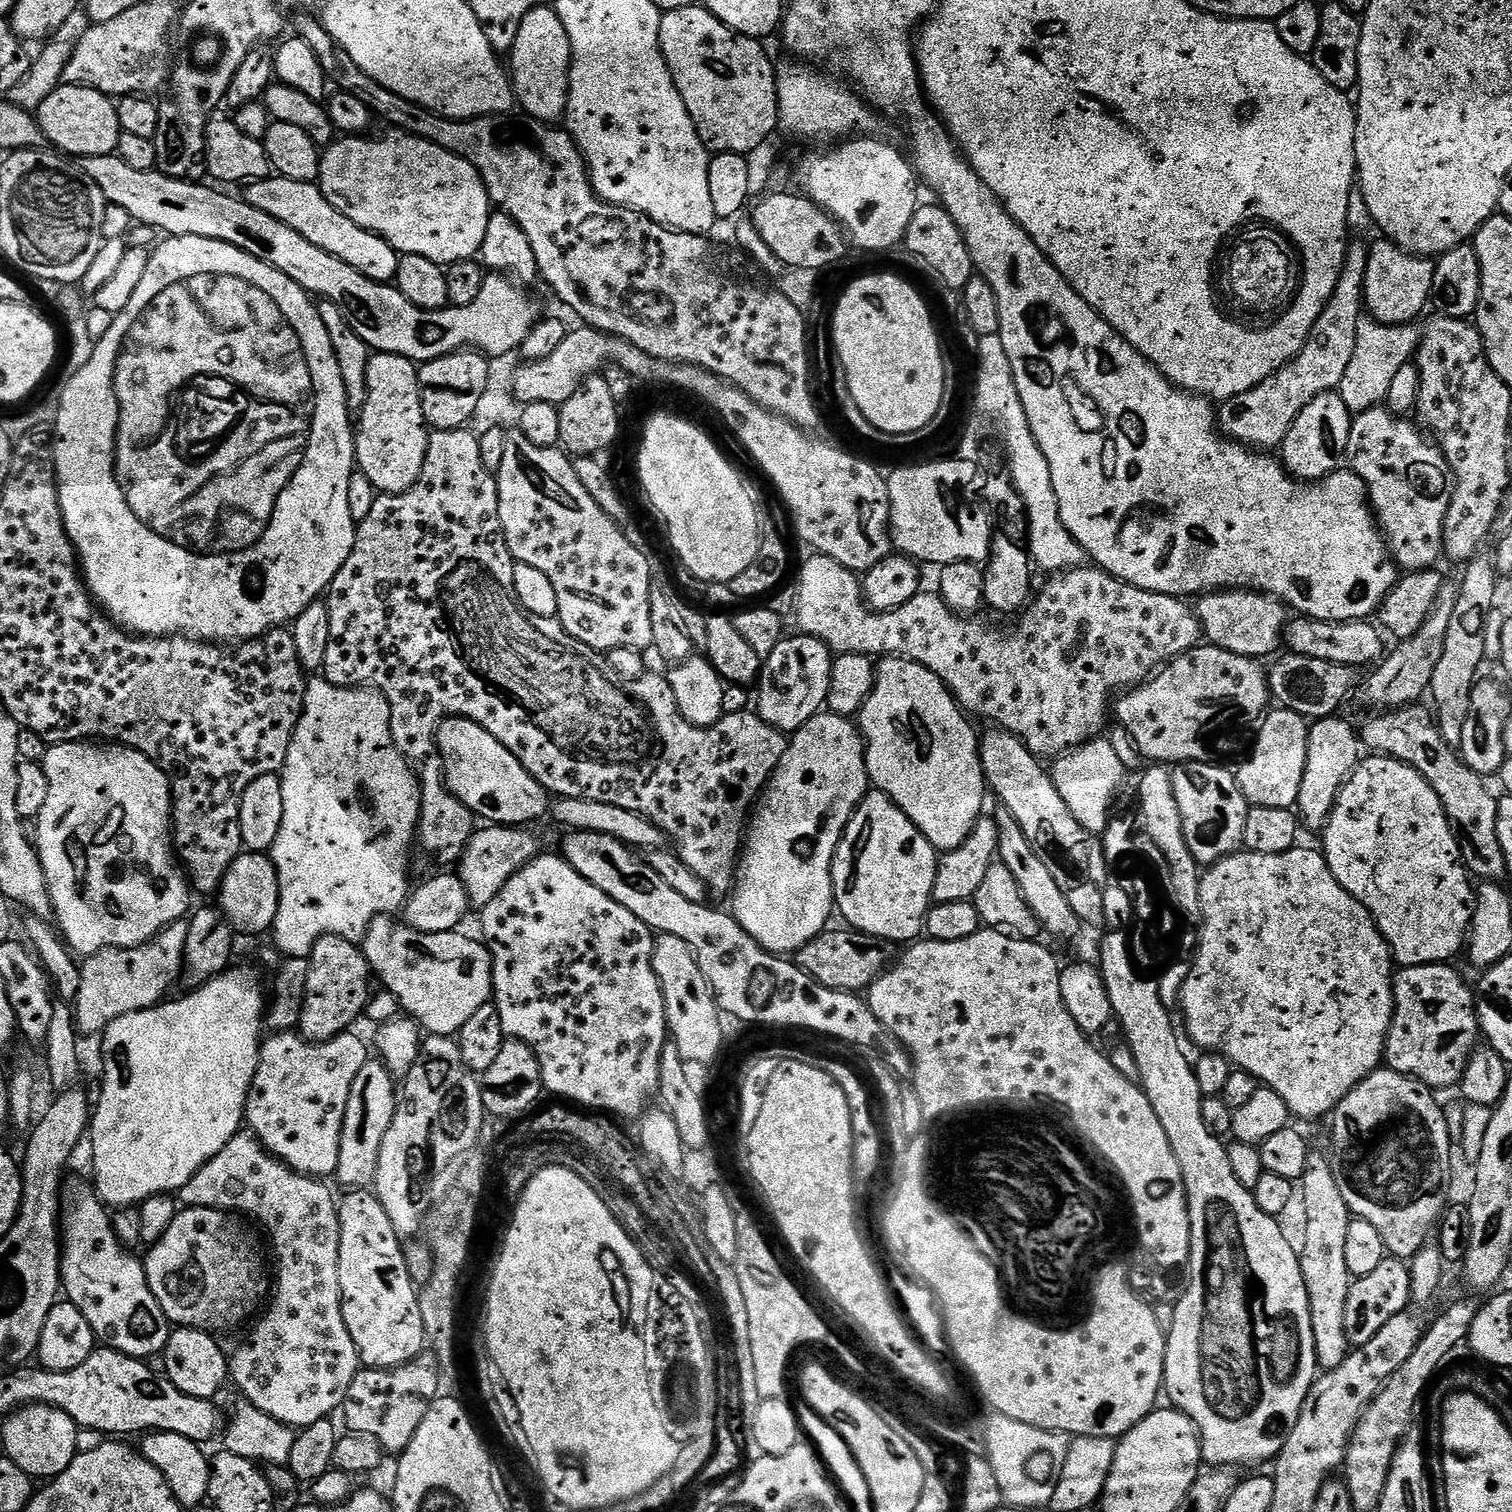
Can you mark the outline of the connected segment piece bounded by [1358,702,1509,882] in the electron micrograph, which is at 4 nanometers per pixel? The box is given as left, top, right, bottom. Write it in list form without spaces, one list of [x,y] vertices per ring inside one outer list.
[[[1417,702],[1415,704],[1405,704],[1402,708],[1393,708],[1391,710],[1381,711],[1380,716],[1376,716],[1373,720],[1368,720],[1364,724],[1364,729],[1361,727],[1359,729],[1358,735],[1362,741],[1363,747],[1365,749],[1371,750],[1376,754],[1383,754],[1386,756],[1393,756],[1396,760],[1401,760],[1402,762],[1406,762],[1407,764],[1411,764],[1414,770],[1418,770],[1422,774],[1422,778],[1426,778],[1426,782],[1430,782],[1430,786],[1434,786],[1434,790],[1438,794],[1438,798],[1442,802],[1442,806],[1444,807],[1444,813],[1446,814],[1446,818],[1450,822],[1450,826],[1452,827],[1452,832],[1456,836],[1456,841],[1458,842],[1458,846],[1460,847],[1460,858],[1464,862],[1465,868],[1468,869],[1469,873],[1477,881],[1480,882],[1500,882],[1503,881],[1502,878],[1505,879],[1509,875],[1506,870],[1506,856],[1502,854],[1502,842],[1498,842],[1498,800],[1494,795],[1492,797],[1492,792],[1487,788],[1485,777],[1479,776],[1474,770],[1470,770],[1470,766],[1466,766],[1463,760],[1460,759],[1460,753],[1457,751],[1453,745],[1450,745],[1446,742],[1446,738],[1442,738],[1442,734],[1440,733],[1440,729],[1436,727],[1436,718],[1435,715],[1427,707],[1423,708],[1423,703]]]

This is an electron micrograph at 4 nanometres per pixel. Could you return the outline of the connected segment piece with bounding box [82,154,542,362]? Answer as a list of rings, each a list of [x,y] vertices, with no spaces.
[[[116,154],[85,156],[82,160],[82,167],[89,178],[96,183],[98,190],[102,190],[104,199],[114,206],[122,206],[122,210],[130,213],[136,224],[145,224],[168,236],[201,236],[221,240],[282,270],[286,278],[298,282],[298,286],[302,286],[305,292],[321,301],[333,303],[353,327],[354,333],[368,344],[373,353],[385,352],[395,356],[405,356],[413,362],[433,360],[457,350],[475,350],[495,358],[503,352],[515,353],[526,338],[526,334],[530,334],[530,330],[542,316],[539,302],[524,289],[527,287],[513,282],[504,274],[485,275],[482,291],[478,293],[478,298],[474,298],[474,302],[470,302],[470,306],[461,308],[449,306],[433,312],[422,310],[414,306],[410,298],[402,295],[399,288],[388,282],[366,278],[366,274],[342,262],[342,258],[334,258],[334,254],[326,254],[326,250],[321,250],[319,246],[314,246],[314,242],[302,238],[298,230],[290,230],[286,222],[278,222],[278,218],[270,218],[270,214],[257,210],[255,206],[250,206],[239,195],[227,196],[226,193],[215,192],[214,189],[207,188],[204,184],[191,184],[193,182],[191,179],[164,176],[155,170],[139,172],[131,166],[126,166],[126,162],[122,162]]]

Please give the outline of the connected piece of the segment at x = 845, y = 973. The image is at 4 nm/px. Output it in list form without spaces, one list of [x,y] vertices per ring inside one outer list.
[[[825,930],[813,940],[806,941],[795,953],[795,963],[822,986],[843,992],[863,993],[868,985],[885,971],[888,956],[880,948],[871,948],[869,941],[855,931]]]

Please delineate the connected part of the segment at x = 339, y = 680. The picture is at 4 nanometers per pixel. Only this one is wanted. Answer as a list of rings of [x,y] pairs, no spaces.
[[[441,428],[433,431],[428,437],[428,449],[420,476],[414,486],[404,492],[395,494],[377,495],[374,507],[364,520],[359,521],[356,529],[356,541],[350,558],[338,570],[326,593],[326,603],[330,614],[330,643],[326,646],[326,658],[322,669],[323,679],[339,688],[353,686],[375,686],[386,698],[390,706],[390,730],[398,750],[409,761],[417,762],[424,756],[424,736],[435,737],[436,729],[441,720],[450,716],[462,716],[482,725],[487,732],[494,734],[522,766],[539,784],[544,785],[549,793],[556,798],[582,798],[594,802],[606,802],[610,806],[622,806],[622,810],[630,810],[634,814],[642,814],[647,820],[652,820],[656,826],[664,831],[665,837],[672,840],[677,856],[702,878],[714,897],[727,897],[734,887],[734,877],[738,867],[738,857],[742,852],[742,841],[746,836],[746,821],[763,793],[767,783],[772,778],[772,772],[778,766],[782,754],[786,754],[789,737],[770,726],[764,719],[757,716],[755,711],[729,712],[721,716],[720,721],[711,724],[708,728],[699,728],[690,722],[678,710],[674,690],[668,685],[663,675],[642,675],[640,686],[634,686],[642,700],[650,702],[654,712],[652,728],[646,726],[630,726],[630,718],[614,718],[614,704],[604,696],[604,666],[608,661],[603,652],[596,652],[590,646],[578,642],[561,626],[556,616],[542,618],[538,614],[528,614],[516,600],[514,590],[514,570],[516,561],[513,560],[508,543],[502,530],[502,522],[498,514],[498,486],[493,473],[482,466],[482,450],[478,450],[479,435],[474,431],[468,432],[463,428]]]

